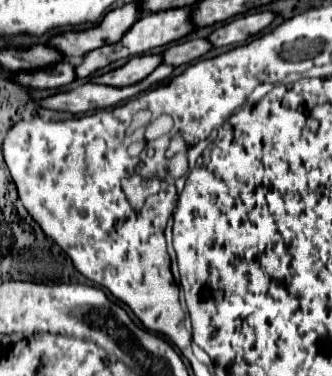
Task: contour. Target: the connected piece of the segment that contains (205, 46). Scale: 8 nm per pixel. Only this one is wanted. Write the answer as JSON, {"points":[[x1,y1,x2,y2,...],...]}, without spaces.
{"points":[[195,38,195,40,181,42,181,44,173,44,163,52,163,64,171,64,171,66,189,64,201,58,207,50,211,50,211,44,205,38]]}

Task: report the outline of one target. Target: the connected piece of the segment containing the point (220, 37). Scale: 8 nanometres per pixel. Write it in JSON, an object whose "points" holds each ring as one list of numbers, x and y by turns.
{"points":[[255,12,255,14,247,14,243,18,235,18,229,24,213,30,207,40,213,44,213,48,219,46,229,46,229,44,243,44,249,38,253,38,255,34,259,34,263,28,267,28,271,24,271,20,275,18,273,12]]}

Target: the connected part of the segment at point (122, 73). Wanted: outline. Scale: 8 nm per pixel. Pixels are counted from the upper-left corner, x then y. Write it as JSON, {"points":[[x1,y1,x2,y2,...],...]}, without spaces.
{"points":[[155,54,133,56,121,68,105,72,105,74,93,78,91,82,103,84,103,86,129,86,129,84,135,84,135,82,143,80,145,76,149,76,149,72,153,72,159,64,161,64,161,56,155,56]]}

